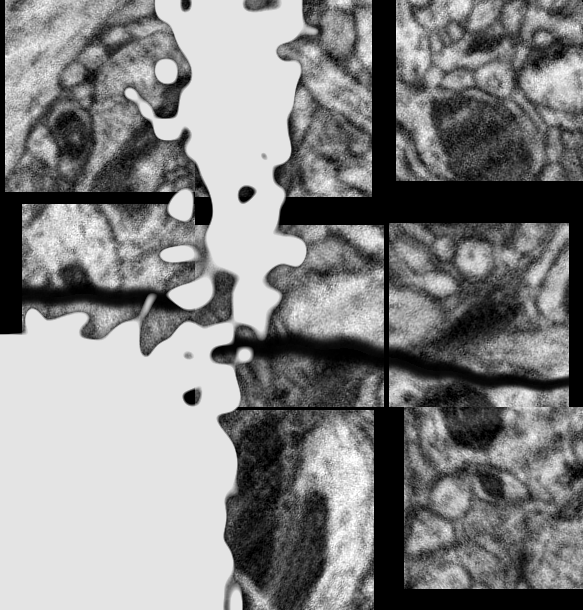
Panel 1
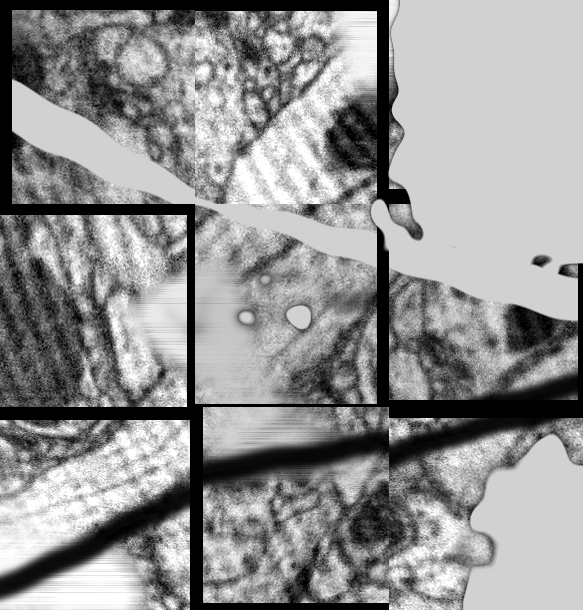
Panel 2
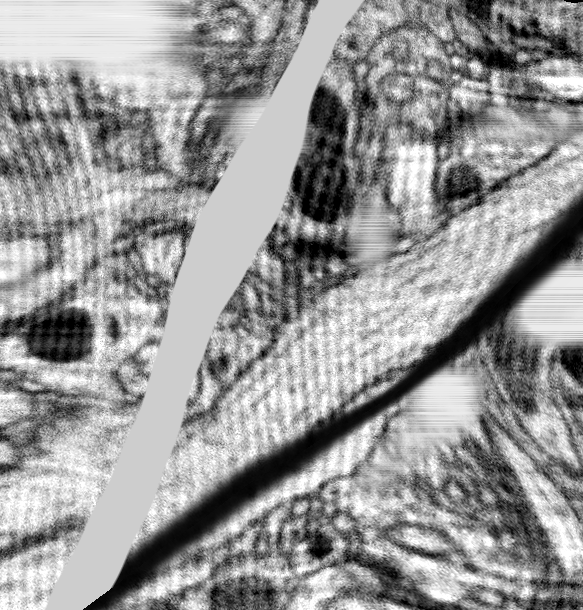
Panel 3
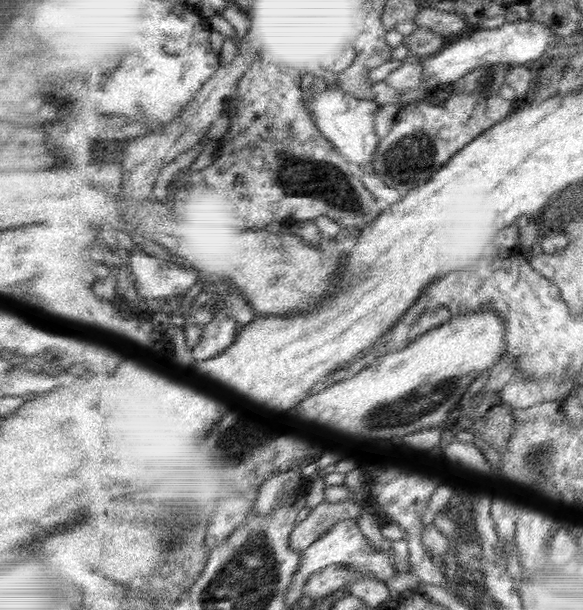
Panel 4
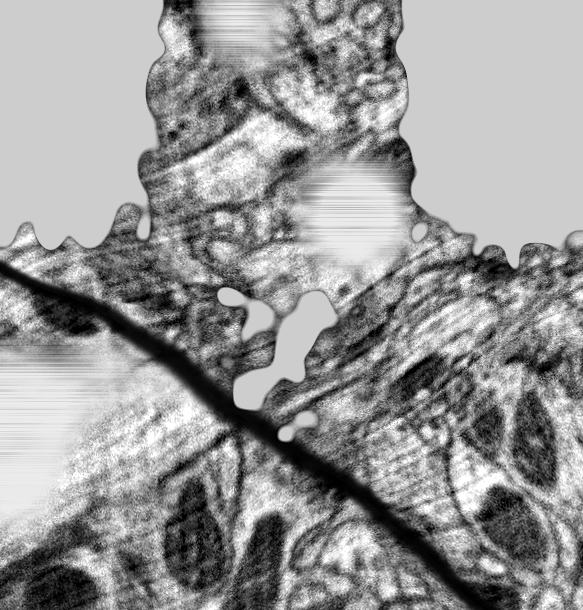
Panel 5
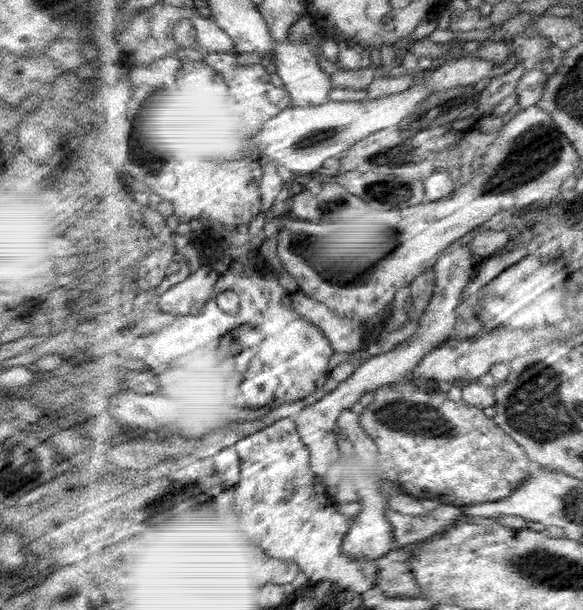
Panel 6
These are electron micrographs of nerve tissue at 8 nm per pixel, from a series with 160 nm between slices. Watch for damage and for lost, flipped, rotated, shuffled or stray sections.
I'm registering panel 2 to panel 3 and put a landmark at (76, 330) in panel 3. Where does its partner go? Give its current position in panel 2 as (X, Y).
(506, 334)

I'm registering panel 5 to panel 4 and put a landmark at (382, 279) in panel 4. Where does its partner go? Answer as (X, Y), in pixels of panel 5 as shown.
(374, 277)

